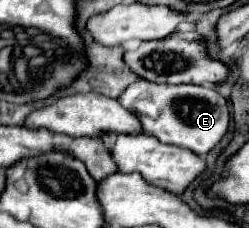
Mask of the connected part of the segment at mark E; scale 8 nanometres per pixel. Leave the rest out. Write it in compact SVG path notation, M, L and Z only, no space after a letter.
M138 79L122 91L118 101L120 105L124 105L124 109L132 111L140 119L144 133L154 135L162 143L190 149L200 157L204 157L228 131L230 113L226 107L226 99L218 95L210 85L158 85Z

